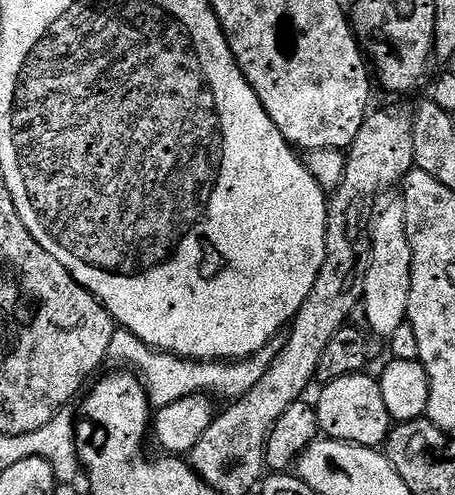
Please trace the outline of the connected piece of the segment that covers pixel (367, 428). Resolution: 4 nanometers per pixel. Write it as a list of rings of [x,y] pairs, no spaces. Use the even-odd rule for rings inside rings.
[[[369,374],[339,378],[320,389],[321,397],[315,400],[317,427],[330,440],[342,440],[344,444],[358,444],[361,448],[380,449],[389,439],[391,421],[387,405],[383,402],[383,390]]]

